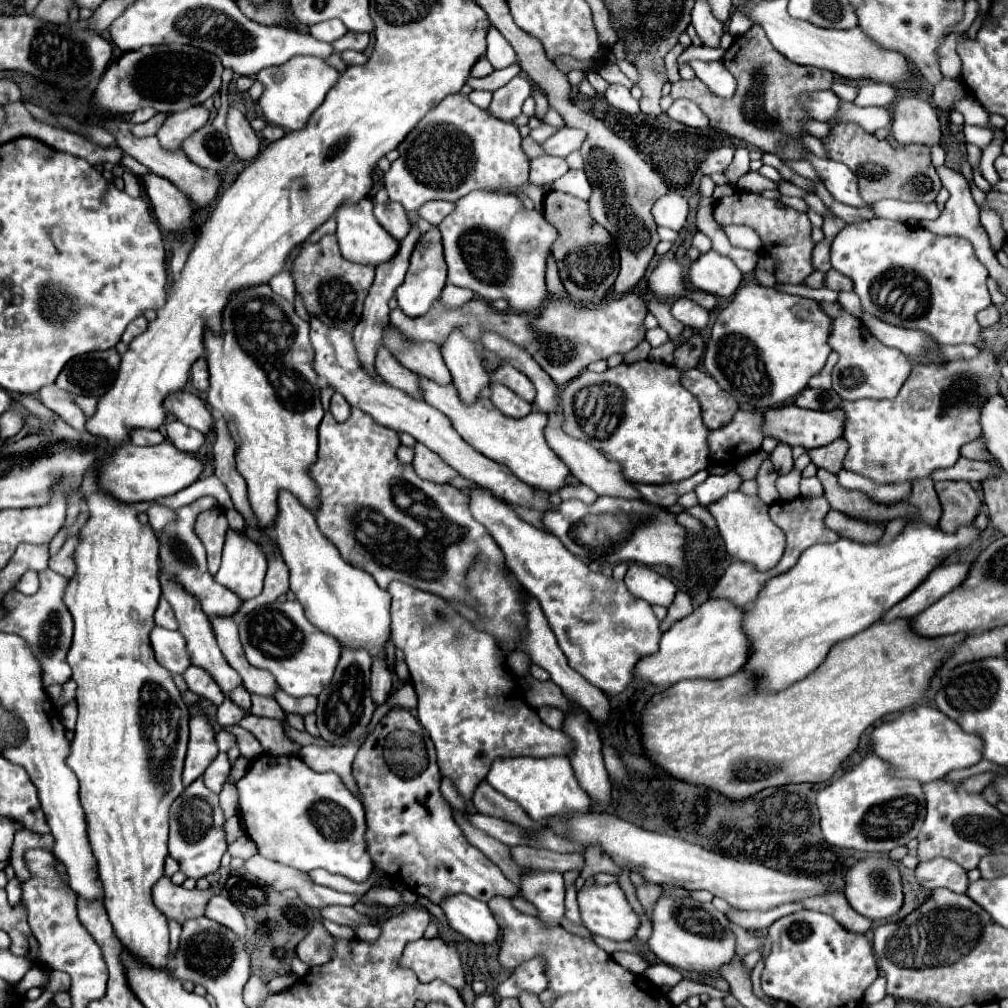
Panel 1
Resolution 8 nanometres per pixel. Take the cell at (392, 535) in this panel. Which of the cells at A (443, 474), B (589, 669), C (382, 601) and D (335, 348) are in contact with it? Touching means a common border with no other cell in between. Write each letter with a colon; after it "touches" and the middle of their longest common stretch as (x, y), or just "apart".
A: touches (426, 479)
B: touches (496, 544)
C: touches (342, 555)
D: touches (375, 420)

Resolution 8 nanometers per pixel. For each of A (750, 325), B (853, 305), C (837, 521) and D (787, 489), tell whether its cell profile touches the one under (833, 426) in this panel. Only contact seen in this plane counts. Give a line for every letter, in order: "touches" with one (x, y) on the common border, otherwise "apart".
A: touches (771, 407)
B: apart
C: apart
D: apart

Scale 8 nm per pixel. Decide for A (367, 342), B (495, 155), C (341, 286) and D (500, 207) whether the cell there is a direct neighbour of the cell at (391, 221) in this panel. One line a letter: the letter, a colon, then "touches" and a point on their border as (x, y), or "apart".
A: touches (408, 231)
B: touches (401, 205)
C: apart
D: apart

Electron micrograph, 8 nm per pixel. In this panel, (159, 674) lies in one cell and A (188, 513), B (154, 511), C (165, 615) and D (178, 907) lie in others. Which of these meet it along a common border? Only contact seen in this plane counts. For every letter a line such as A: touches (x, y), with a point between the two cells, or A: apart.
A: touches (158, 552)
B: touches (153, 531)
C: touches (155, 610)
D: touches (154, 901)

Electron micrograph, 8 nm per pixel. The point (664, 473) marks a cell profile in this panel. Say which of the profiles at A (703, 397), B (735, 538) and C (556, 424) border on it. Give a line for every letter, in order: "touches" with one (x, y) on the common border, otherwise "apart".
A: touches (696, 400)
B: apart
C: touches (590, 443)

